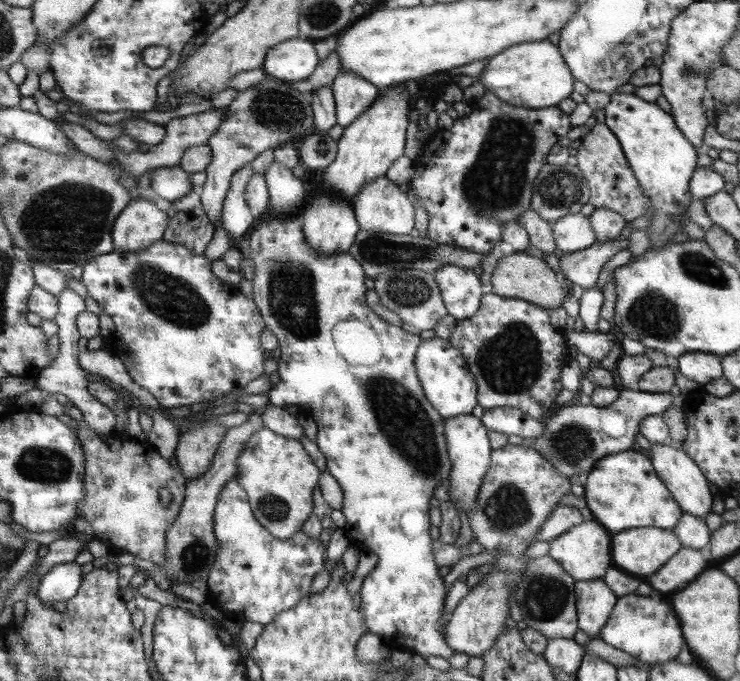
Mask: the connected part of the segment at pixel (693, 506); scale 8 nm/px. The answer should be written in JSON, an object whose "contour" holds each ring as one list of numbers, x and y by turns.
{"contour":[[667,441,665,444,653,445,652,447,651,458,649,459,652,462,652,468,664,482,664,485,667,486,673,501,680,505,683,513,704,519,709,512,709,508,711,508,711,492,707,488,704,473,683,449,675,449,673,443]]}

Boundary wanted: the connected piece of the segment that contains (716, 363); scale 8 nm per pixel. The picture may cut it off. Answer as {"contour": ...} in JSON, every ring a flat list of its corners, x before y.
{"contour":[[692,352,685,353,676,359,679,374,699,383,701,386,707,384,710,380,724,376,722,357,703,352]]}

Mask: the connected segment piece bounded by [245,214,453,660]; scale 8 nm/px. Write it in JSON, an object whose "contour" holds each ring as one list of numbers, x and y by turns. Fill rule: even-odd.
{"contour":[[299,214,281,217,265,216,263,221,247,233,249,248,247,256,253,261,255,266,252,284,253,300,257,303,257,308,264,317,265,328,277,338,279,344,279,358,277,363,277,376,279,382,272,383,268,402,277,408,284,408,286,405,293,404,300,412,308,414,317,425,317,439,315,444,319,451,325,456,326,472,335,478,342,491,342,512,345,523,343,530,350,543,357,545,360,549,370,551,377,556,377,564,371,572,362,580,359,589,360,610,364,614,365,625,368,626,369,633,379,636,391,647,398,647,409,651,412,654,419,654,422,657,451,658,453,648,449,648,447,640,443,640,443,632,439,628,439,616,443,608,443,598,445,598,445,584,441,582,437,574,437,564,434,556,431,556,431,538,429,538,429,516,427,516,427,506,431,492,435,492,440,484,446,482,451,475,451,462,447,452,447,440,444,436,444,417,436,411,424,396,420,379,416,375,415,354,416,348,420,346,418,336,408,333,400,326,387,324,381,317,377,316,365,303,365,286,363,286,363,269,361,264,355,261,347,251,335,252,331,255,323,255,305,240,303,223]]}

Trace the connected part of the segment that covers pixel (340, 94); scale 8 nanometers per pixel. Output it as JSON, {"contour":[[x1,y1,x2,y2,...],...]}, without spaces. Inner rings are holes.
{"contour":[[339,71,330,85,336,123,348,126,377,98,378,88,351,71]]}

